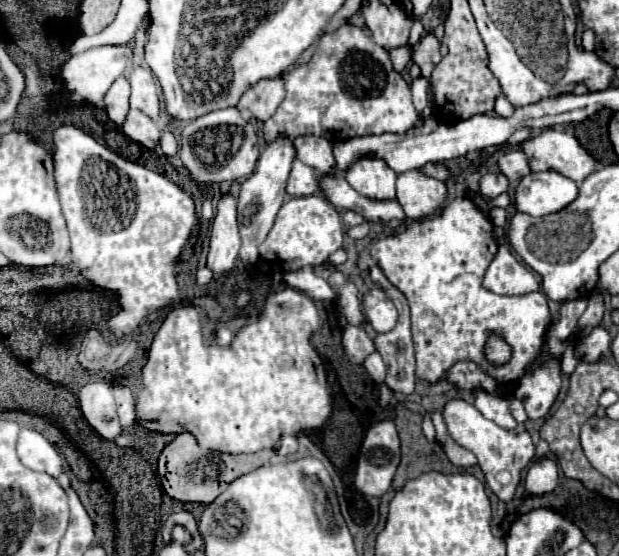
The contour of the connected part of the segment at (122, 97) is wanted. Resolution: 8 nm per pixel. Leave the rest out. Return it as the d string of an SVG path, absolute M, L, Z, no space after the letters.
M120 77L114 81L114 85L108 89L108 93L104 97L106 113L118 127L122 125L122 121L126 119L126 113L130 109L128 99L130 99L130 83L124 77Z

